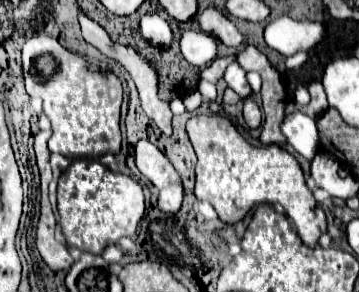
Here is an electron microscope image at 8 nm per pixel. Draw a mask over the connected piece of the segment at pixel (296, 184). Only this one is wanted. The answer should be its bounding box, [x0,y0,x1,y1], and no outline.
[188,114,326,248]

